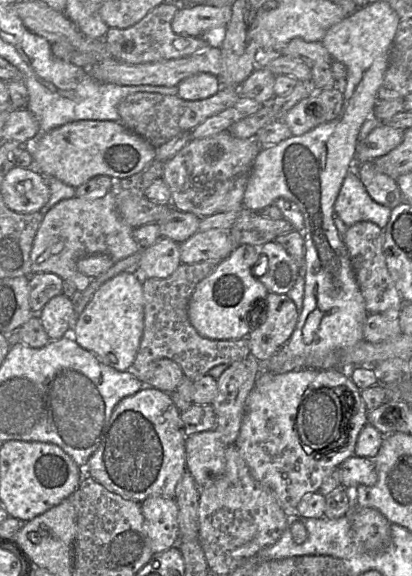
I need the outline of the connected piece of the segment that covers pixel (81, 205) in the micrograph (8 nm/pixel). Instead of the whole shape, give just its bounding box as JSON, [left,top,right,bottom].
[30,187,141,292]

